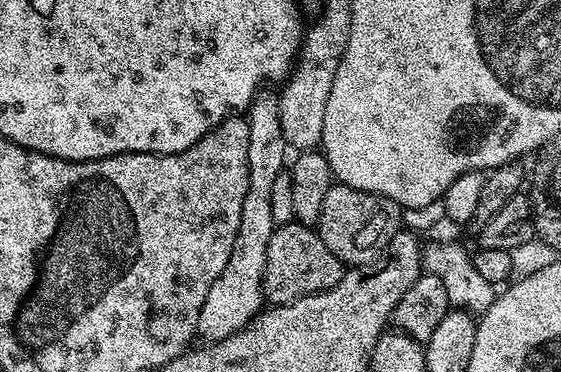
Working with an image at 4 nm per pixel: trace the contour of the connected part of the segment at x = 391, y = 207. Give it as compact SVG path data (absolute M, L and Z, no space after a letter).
M333 184L329 192L325 192L325 200L321 203L317 233L325 248L329 248L329 252L333 252L333 256L340 258L348 267L364 266L367 262L372 262L383 251L385 244L389 244L389 240L393 240L393 236L399 233L401 229L399 221L403 217L405 214L401 207L385 196L358 190L352 186Z

